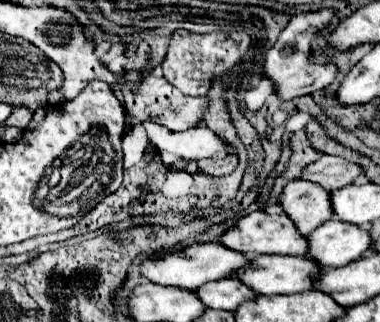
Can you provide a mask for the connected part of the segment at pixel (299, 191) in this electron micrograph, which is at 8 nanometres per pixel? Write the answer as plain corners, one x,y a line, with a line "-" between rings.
300,179
290,181
284,187
278,195
278,205
302,235
308,235
318,223
332,217
328,191
322,191
322,187
310,187
310,183
302,183

